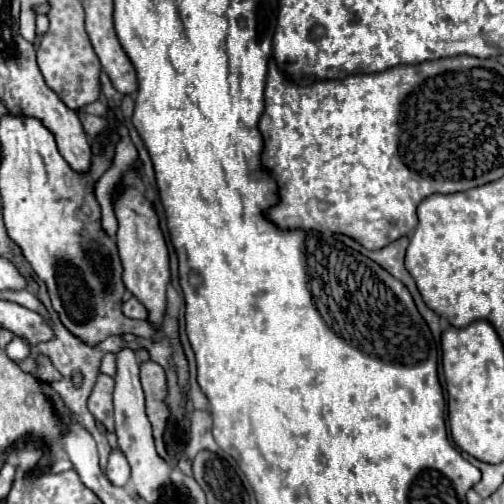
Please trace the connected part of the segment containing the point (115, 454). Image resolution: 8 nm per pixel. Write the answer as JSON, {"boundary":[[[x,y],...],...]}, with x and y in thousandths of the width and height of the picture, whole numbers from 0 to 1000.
{"boundary":[[[224,893],[220,905],[216,905],[216,921],[212,921],[212,933],[208,933],[208,944],[216,948],[220,960],[228,964],[248,964],[256,956],[256,921],[252,921],[252,909],[244,905],[240,893]]]}

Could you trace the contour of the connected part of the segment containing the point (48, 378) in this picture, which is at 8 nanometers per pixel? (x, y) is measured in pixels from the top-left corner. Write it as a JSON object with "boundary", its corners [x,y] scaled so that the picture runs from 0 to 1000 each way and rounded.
{"boundary":[[[91,710],[91,718],[87,716],[85,722],[75,718],[75,732],[71,746],[85,758],[101,760],[101,756],[107,758],[121,752],[121,744],[115,742],[115,736],[103,726],[97,710]]]}

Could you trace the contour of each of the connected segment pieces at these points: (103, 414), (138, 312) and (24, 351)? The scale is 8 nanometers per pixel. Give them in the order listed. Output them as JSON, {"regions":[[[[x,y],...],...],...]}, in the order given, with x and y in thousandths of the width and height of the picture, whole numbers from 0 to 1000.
{"regions":[[[[196,742],[192,746],[192,758],[188,758],[188,770],[177,786],[177,817],[208,841],[212,857],[228,857],[224,849],[224,770],[228,770],[228,754],[220,746],[208,746],[208,742]]],[[[252,591],[248,595],[248,603],[244,603],[244,623],[252,627],[252,631],[280,631],[280,635],[288,635],[292,631],[292,615],[288,615],[288,607],[272,595],[272,591]]],[[[26,667],[26,675],[10,687],[10,698],[14,698],[14,706],[22,706],[30,718],[38,718],[42,706],[54,706],[54,702],[58,702],[58,690],[54,690],[54,683],[50,683],[38,667]]]]}

